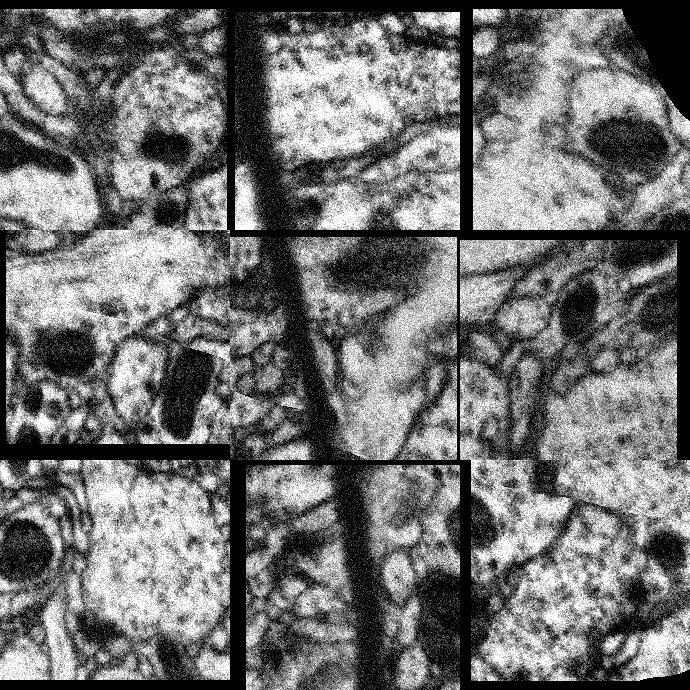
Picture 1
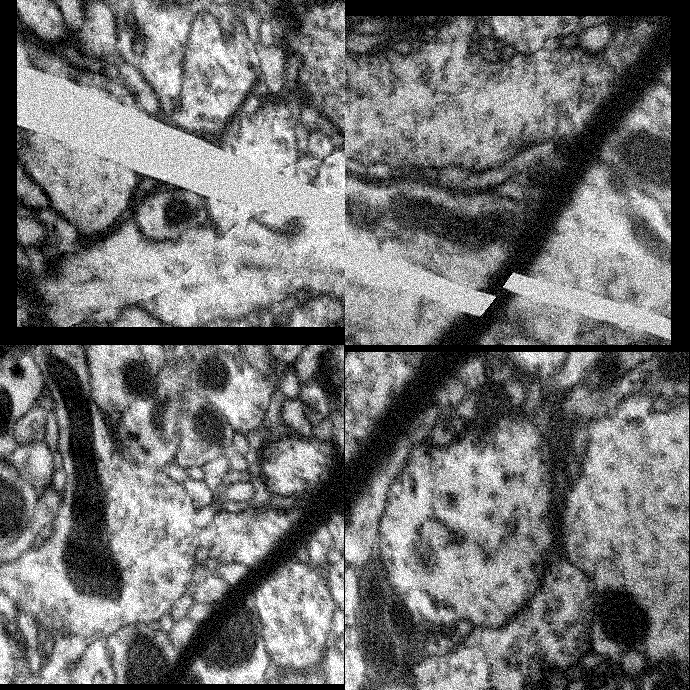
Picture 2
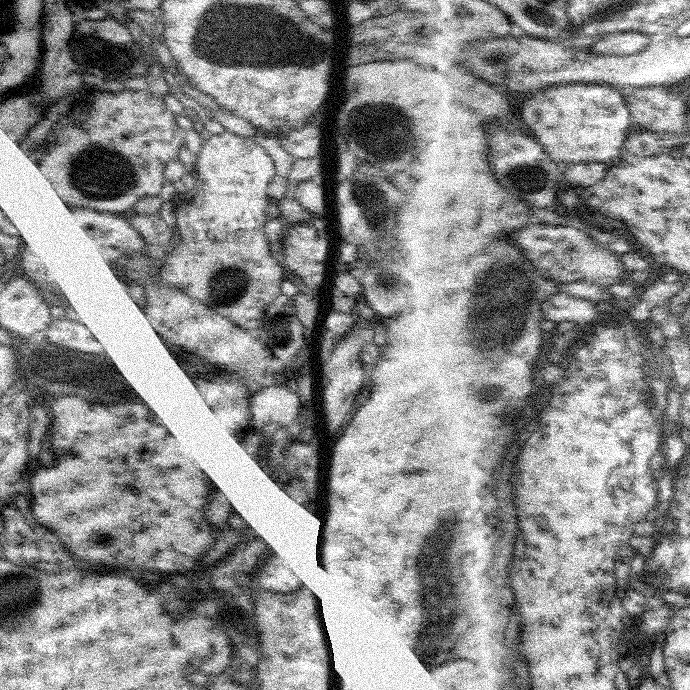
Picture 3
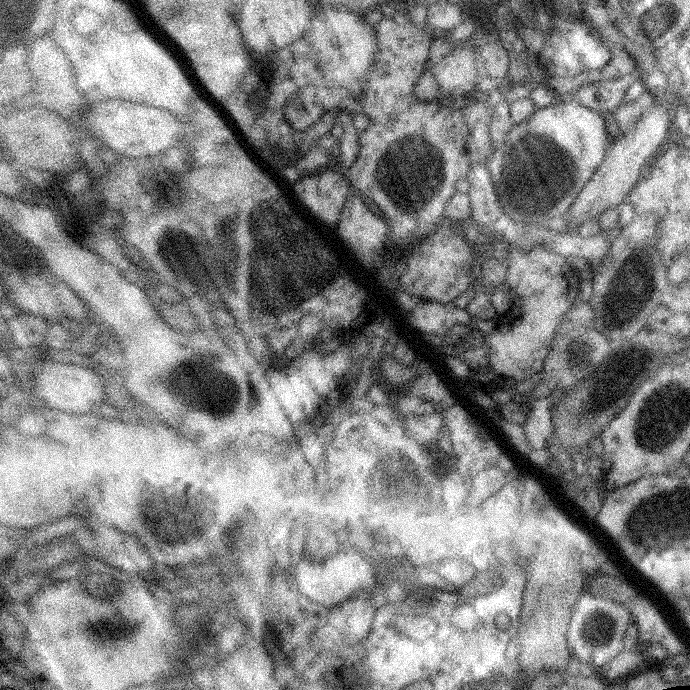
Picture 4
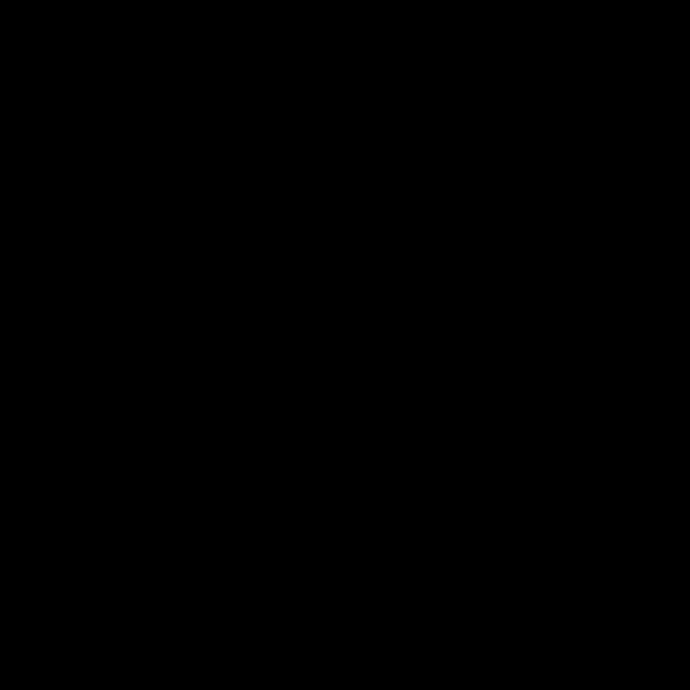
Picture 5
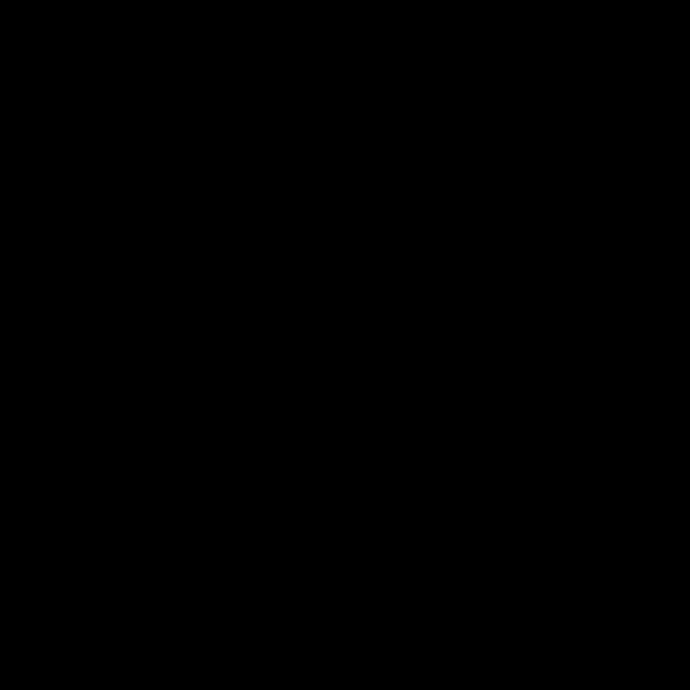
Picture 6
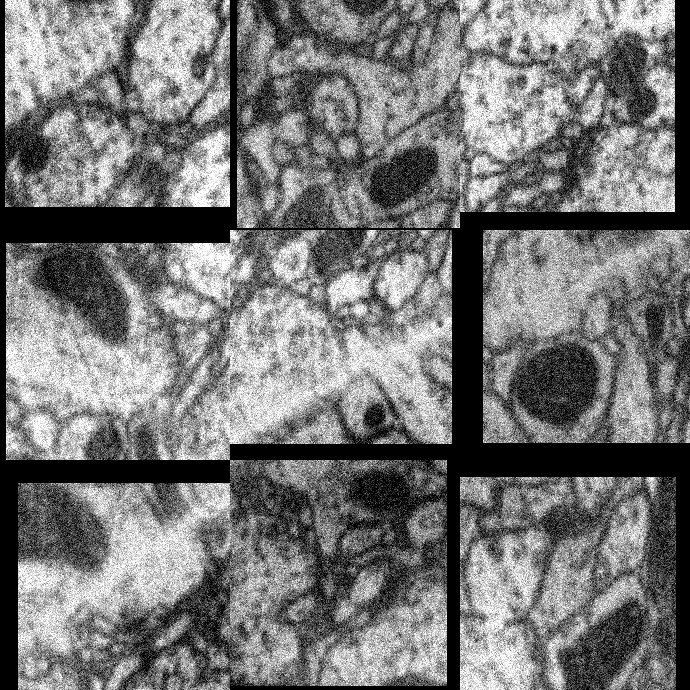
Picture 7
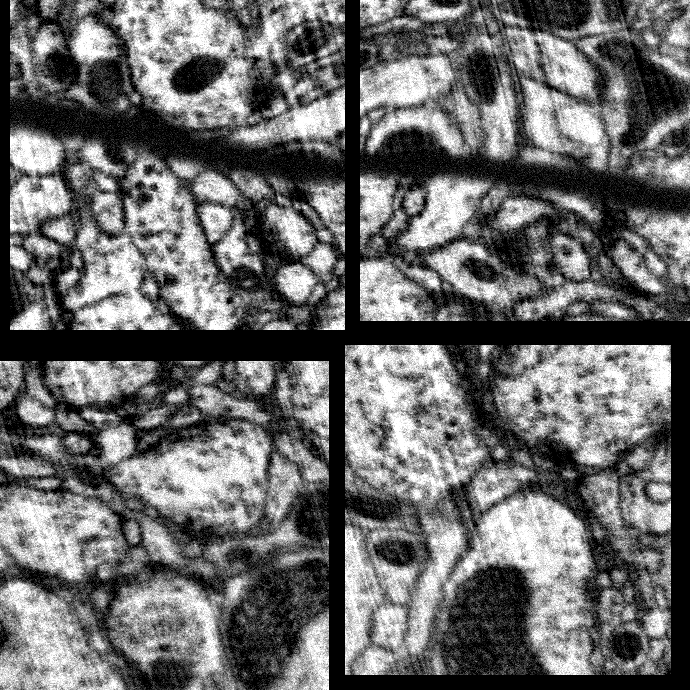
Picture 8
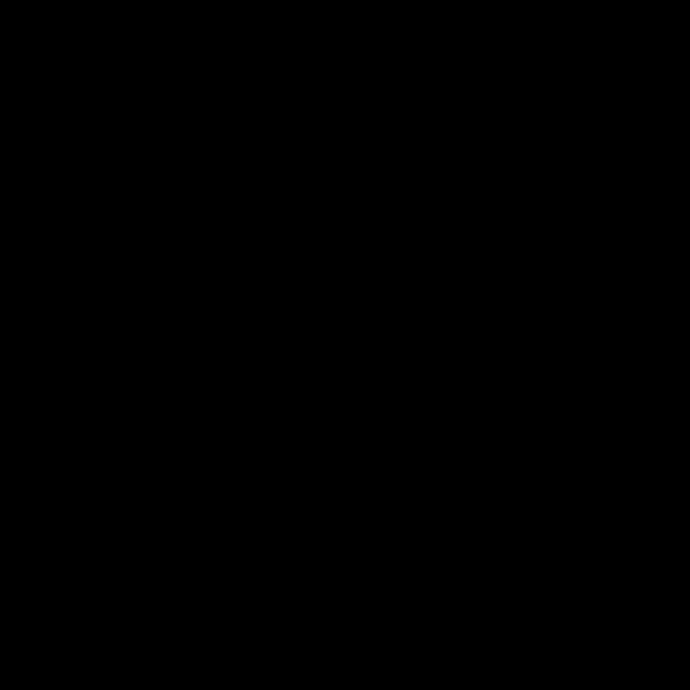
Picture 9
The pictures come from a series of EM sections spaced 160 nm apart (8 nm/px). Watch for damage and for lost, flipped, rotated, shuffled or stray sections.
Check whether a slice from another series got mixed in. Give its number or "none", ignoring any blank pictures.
4

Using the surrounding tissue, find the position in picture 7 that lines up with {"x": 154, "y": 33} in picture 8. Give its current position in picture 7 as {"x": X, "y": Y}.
{"x": 661, "y": 153}

